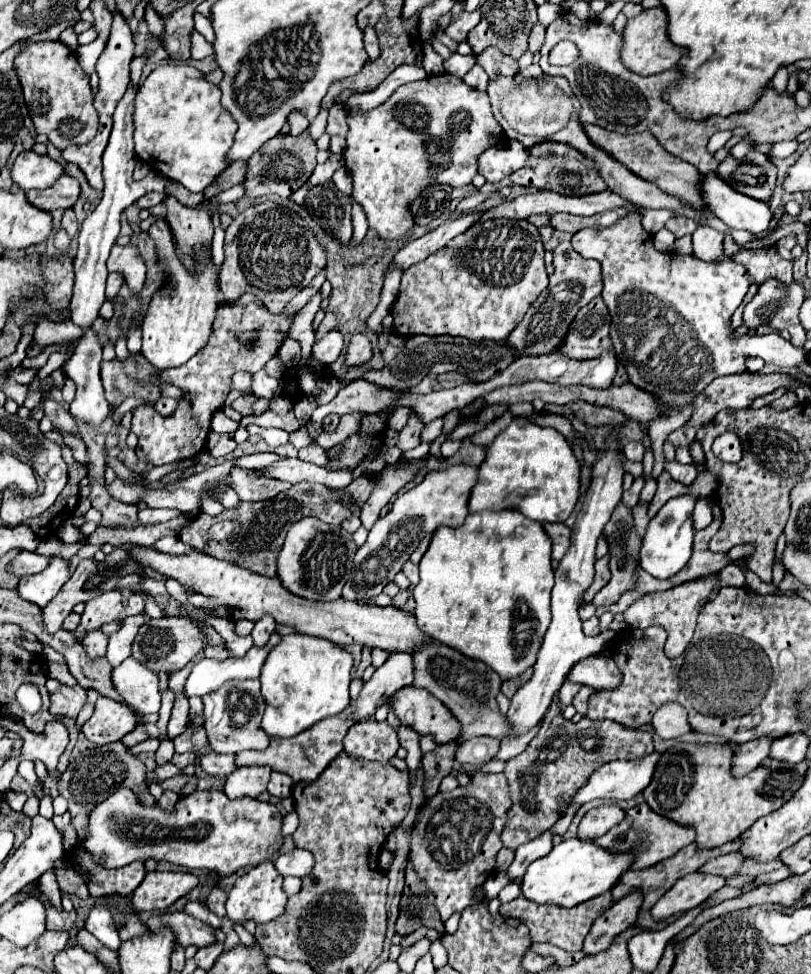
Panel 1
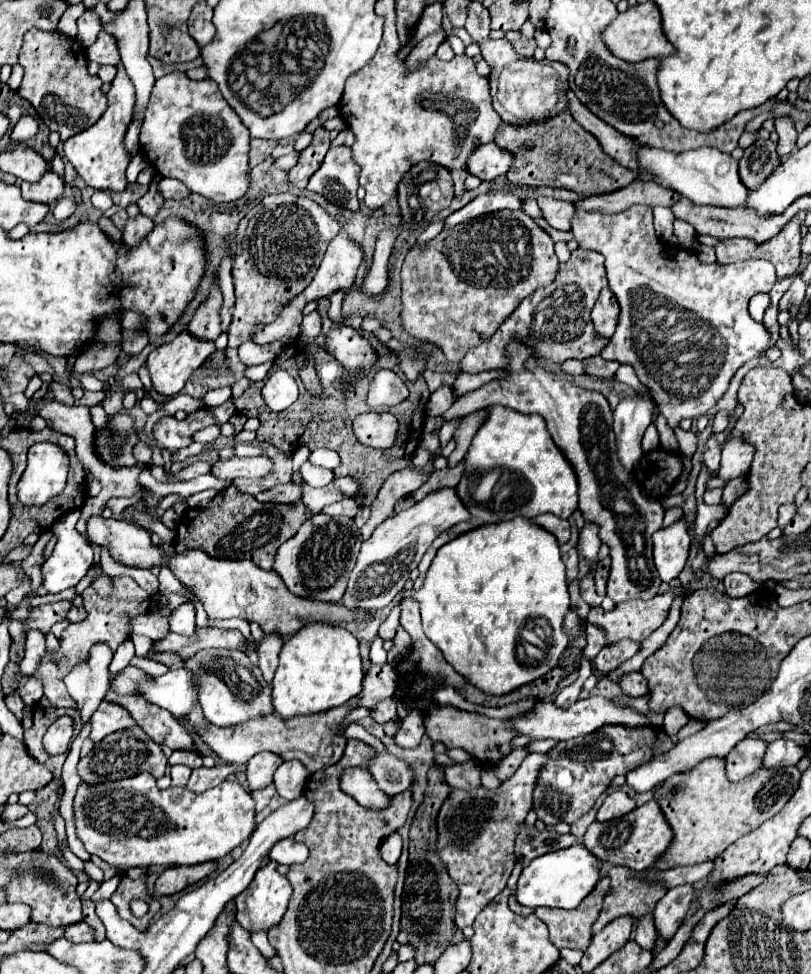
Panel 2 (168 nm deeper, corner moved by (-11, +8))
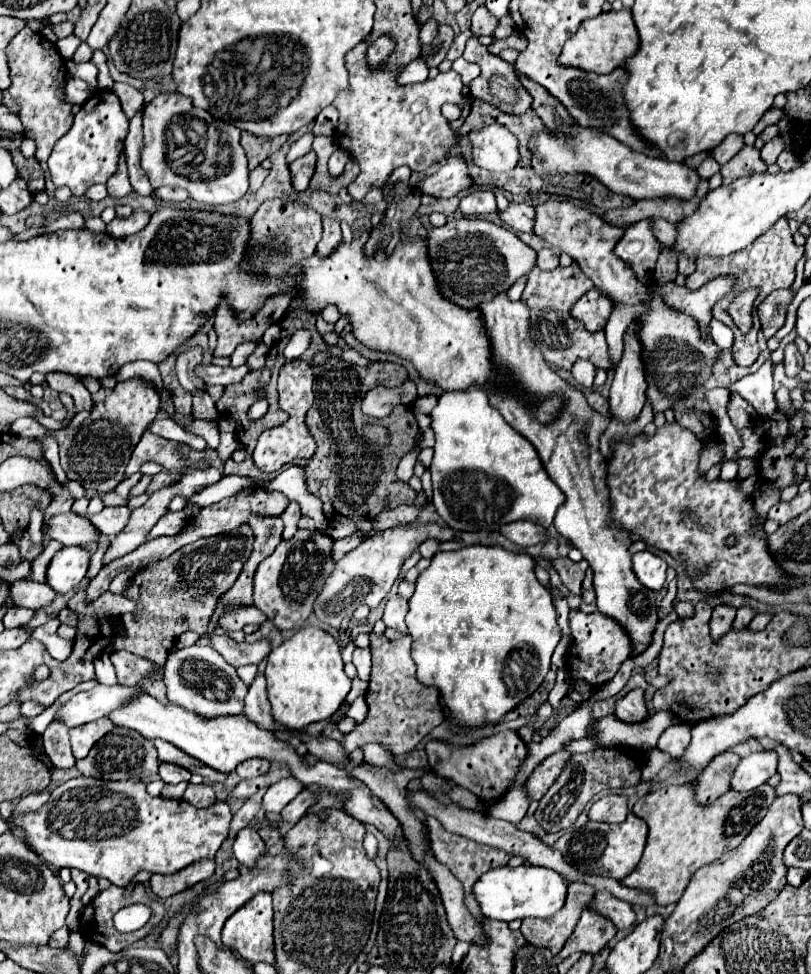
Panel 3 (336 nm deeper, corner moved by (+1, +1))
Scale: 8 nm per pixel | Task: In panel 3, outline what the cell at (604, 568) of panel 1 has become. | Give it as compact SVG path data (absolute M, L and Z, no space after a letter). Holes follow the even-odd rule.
M586 570L586 578L582 582L582 600L594 604L594 586L592 586L592 570Z

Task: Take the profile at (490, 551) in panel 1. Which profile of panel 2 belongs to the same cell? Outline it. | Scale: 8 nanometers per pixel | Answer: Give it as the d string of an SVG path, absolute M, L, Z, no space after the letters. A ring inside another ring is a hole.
M528 517L480 525L442 545L426 573L422 589L412 595L420 603L428 639L436 643L460 675L486 693L502 695L546 675L558 665L564 647L568 647L562 619L570 607L570 595L560 545L552 533L540 529Z

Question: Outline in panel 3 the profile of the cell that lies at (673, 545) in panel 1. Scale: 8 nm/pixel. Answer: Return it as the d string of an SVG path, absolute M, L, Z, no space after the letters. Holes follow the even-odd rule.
M648 550L638 552L632 556L632 570L640 584L658 592L666 582L666 562Z

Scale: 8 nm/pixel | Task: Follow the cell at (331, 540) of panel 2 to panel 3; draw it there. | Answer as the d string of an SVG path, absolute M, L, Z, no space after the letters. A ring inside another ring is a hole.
M298 530L290 540L280 542L274 554L258 566L254 574L254 606L262 610L276 628L300 628L312 614L314 600L320 594L326 576L334 568L330 558L332 544L334 540L318 530Z

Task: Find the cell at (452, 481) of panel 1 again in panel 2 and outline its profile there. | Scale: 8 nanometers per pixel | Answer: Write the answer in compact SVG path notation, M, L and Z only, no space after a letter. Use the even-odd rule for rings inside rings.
M452 487L432 491L424 499L416 501L410 509L390 515L386 521L378 525L372 537L362 543L358 563L350 573L348 589L344 593L342 603L350 609L362 607L370 611L378 611L390 605L398 595L398 591L404 589L404 583L408 581L410 571L418 567L422 555L432 545L432 541L448 527L468 519L470 519L468 509L460 505L460 497L456 497L456 489Z

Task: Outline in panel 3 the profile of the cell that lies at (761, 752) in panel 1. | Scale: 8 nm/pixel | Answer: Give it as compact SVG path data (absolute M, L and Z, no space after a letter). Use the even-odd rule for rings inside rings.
M732 752L718 754L712 760L712 764L708 764L708 768L704 768L704 772L700 772L694 780L696 802L710 804L716 798L720 798L722 794L726 794L730 788L730 776L732 776L734 768L738 766L738 762L740 762L740 758Z

